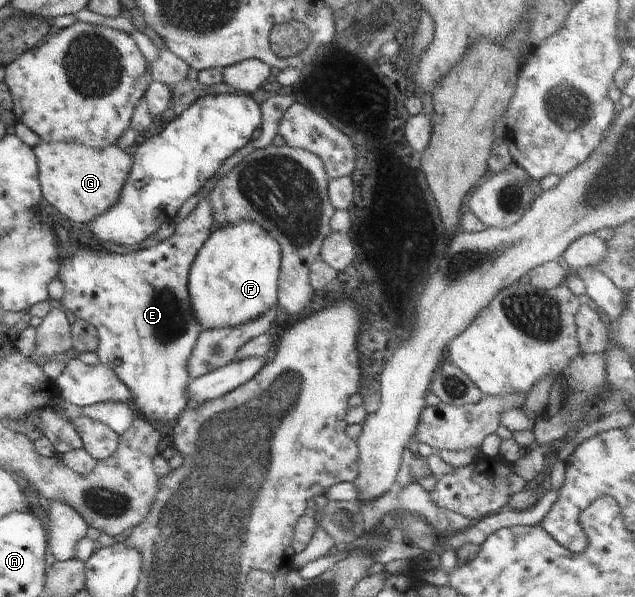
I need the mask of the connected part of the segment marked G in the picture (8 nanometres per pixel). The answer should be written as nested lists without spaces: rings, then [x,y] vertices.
[[[39,141],[33,148],[38,162],[42,197],[61,214],[81,224],[107,212],[119,200],[122,186],[132,169],[132,151],[122,151],[116,144],[93,148],[79,143]]]

